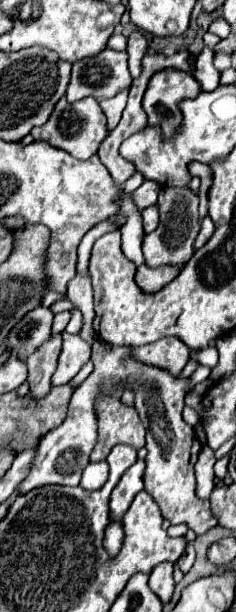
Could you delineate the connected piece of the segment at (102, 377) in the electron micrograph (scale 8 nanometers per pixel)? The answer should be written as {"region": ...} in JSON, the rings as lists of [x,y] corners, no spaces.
{"region":[[[95,340],[91,362],[95,366],[93,372],[73,392],[65,420],[41,438],[31,472],[21,482],[17,492],[33,490],[45,484],[79,486],[81,472],[89,464],[89,456],[97,444],[97,422],[99,422],[95,410],[97,396],[101,394],[115,396],[129,388],[135,394],[135,408],[141,416],[143,426],[147,428],[147,432],[153,432],[153,436],[151,434],[147,436],[147,444],[145,444],[145,448],[149,450],[145,458],[147,462],[145,490],[161,508],[163,518],[171,520],[171,524],[187,522],[189,528],[197,532],[197,536],[217,526],[209,502],[199,500],[195,494],[195,462],[199,454],[199,440],[195,438],[193,428],[181,418],[187,396],[187,384],[183,384],[165,368],[157,368],[135,360],[131,346],[113,346]]]}

